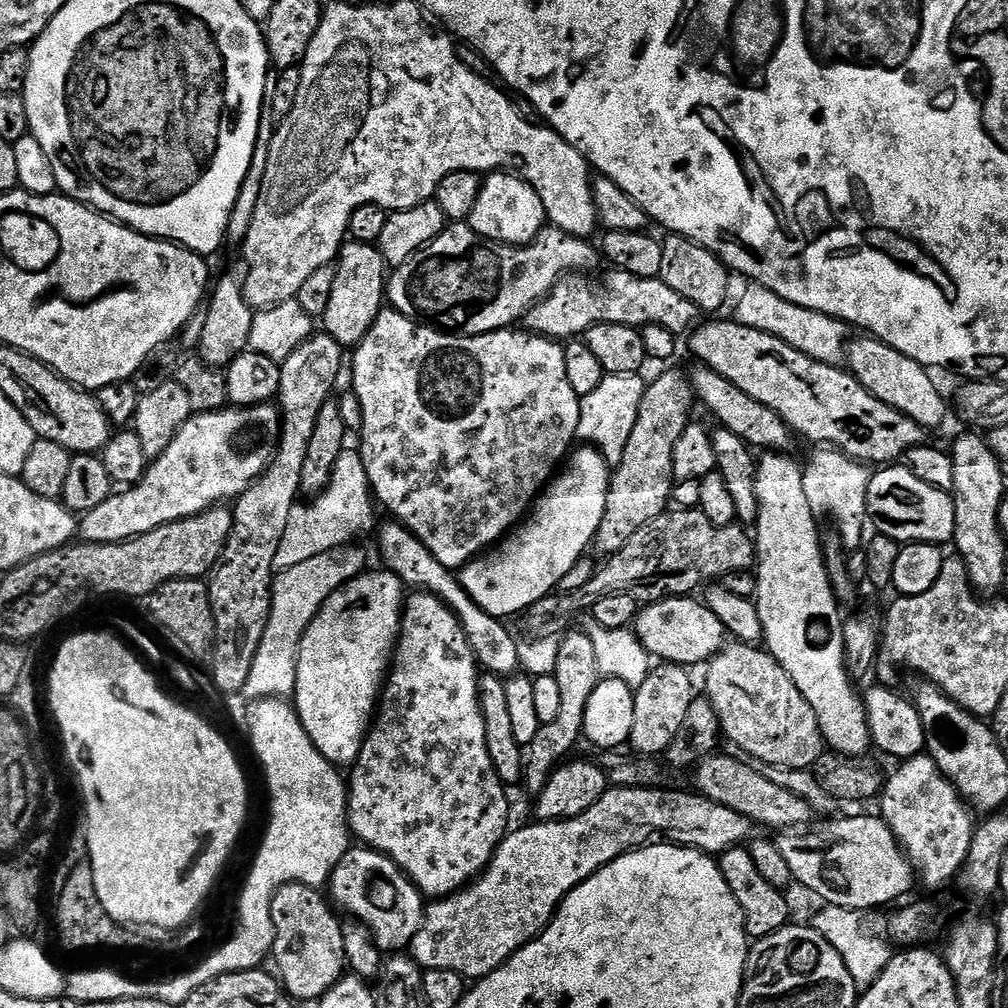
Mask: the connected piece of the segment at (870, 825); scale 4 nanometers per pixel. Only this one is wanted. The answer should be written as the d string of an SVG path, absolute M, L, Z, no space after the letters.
M879 815L848 816L845 820L828 820L825 824L813 822L807 826L783 829L775 837L778 850L782 850L797 885L809 888L825 905L849 908L855 912L881 910L887 904L900 900L912 887L917 887L918 876L890 826Z

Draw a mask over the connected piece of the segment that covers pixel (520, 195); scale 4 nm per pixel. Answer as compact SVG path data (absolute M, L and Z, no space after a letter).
M497 170L483 177L478 202L474 202L472 213L468 215L466 223L469 228L475 230L482 238L496 240L500 244L523 246L531 244L536 235L546 227L546 217L542 206L542 198L538 198L538 194L531 186L511 171Z

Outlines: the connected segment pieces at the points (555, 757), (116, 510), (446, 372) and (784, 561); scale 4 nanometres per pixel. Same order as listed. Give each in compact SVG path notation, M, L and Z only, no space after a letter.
M569 631L558 643L558 662L554 675L558 682L558 690L562 693L560 713L558 718L554 718L554 722L540 725L538 734L534 734L534 742L526 748L526 785L528 784L532 794L539 794L548 785L548 779L552 777L561 761L571 757L572 747L579 740L581 742L584 736L587 703L602 679L598 653L594 651L594 642L588 637L587 631L571 632Z
M275 403L256 404L253 408L229 406L219 412L194 414L178 430L174 442L148 465L140 483L127 490L117 491L102 506L83 513L78 524L81 541L90 544L117 544L146 534L163 524L197 516L213 506L235 501L270 466L280 442L280 409Z
M385 310L378 314L374 326L370 326L366 338L362 338L362 342L356 345L350 356L350 368L352 364L350 388L358 394L358 402L362 402L358 455L366 466L372 495L382 508L384 506L393 512L396 515L393 517L399 523L406 525L424 543L426 550L430 550L430 554L434 554L434 558L438 558L442 566L453 570L459 570L471 560L487 553L529 515L530 509L549 481L557 475L558 469L565 463L566 457L573 451L578 440L576 431L580 421L582 398L574 394L574 389L570 387L570 378L566 378L565 345L527 330L516 331L488 332L485 336L457 336L425 326L409 316L402 315L401 312Z
M764 454L759 457L756 465L756 493L760 502L760 514L754 525L754 579L757 584L754 603L760 611L764 630L762 638L767 651L784 667L786 674L790 674L802 698L810 702L824 735L825 745L841 756L860 758L867 748L873 747L871 730L868 728L868 711L864 708L861 693L856 693L856 684L845 667L843 628L846 620L844 616L840 617L842 604L836 591L832 589L822 544L820 548L820 532L816 529L818 517L810 502L806 502L806 490L802 490L804 470L790 457L788 454Z

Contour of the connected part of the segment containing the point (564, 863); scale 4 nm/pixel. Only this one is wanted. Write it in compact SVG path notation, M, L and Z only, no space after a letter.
M668 786L658 788L609 787L608 791L602 794L602 798L598 798L598 802L594 802L594 806L590 806L590 810L586 810L574 818L570 818L569 820L532 822L529 828L520 828L517 832L515 830L509 831L504 839L500 841L500 845L496 847L496 852L492 855L492 861L489 862L488 867L468 887L460 889L459 893L455 896L433 899L425 907L424 921L418 930L418 934L414 934L410 945L410 955L425 970L429 968L433 968L434 970L454 970L460 973L465 981L475 982L482 980L485 976L489 976L494 969L501 968L519 948L526 947L531 940L536 939L547 928L548 923L551 922L553 916L556 914L556 909L564 901L564 897L568 896L586 878L594 875L599 868L605 868L607 864L614 862L619 856L624 856L628 852L635 852L637 848L645 847L653 842L679 844L685 848L697 848L700 852L723 854L731 850L731 848L741 847L753 835L753 833L751 834L752 831L754 831L752 821L747 820L742 814L738 814L738 810L730 810L730 806L722 806L718 802L714 802L710 798L701 796L692 790L689 790L689 792L671 792Z

